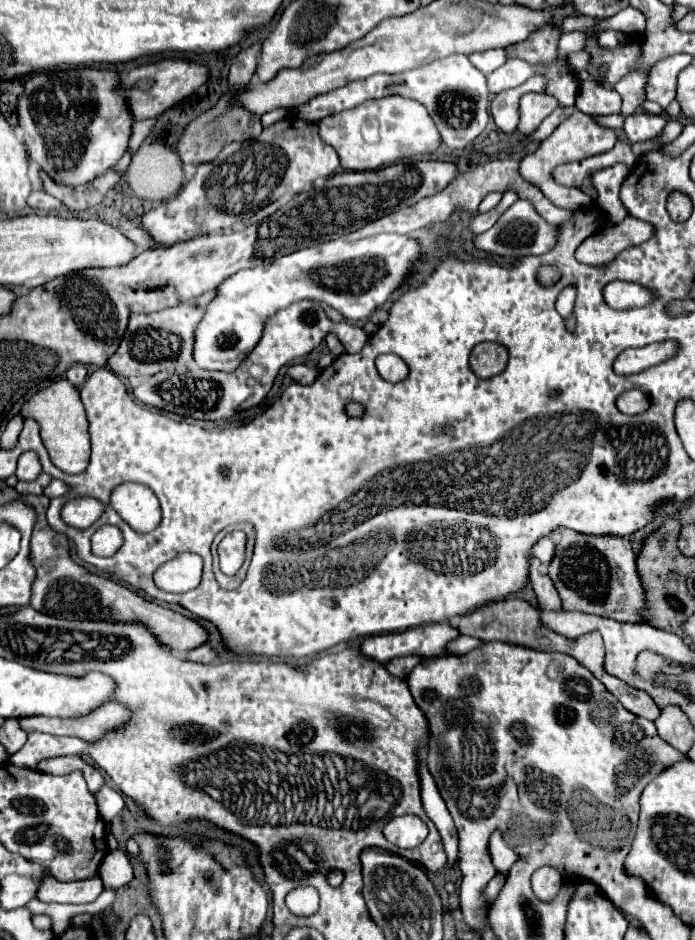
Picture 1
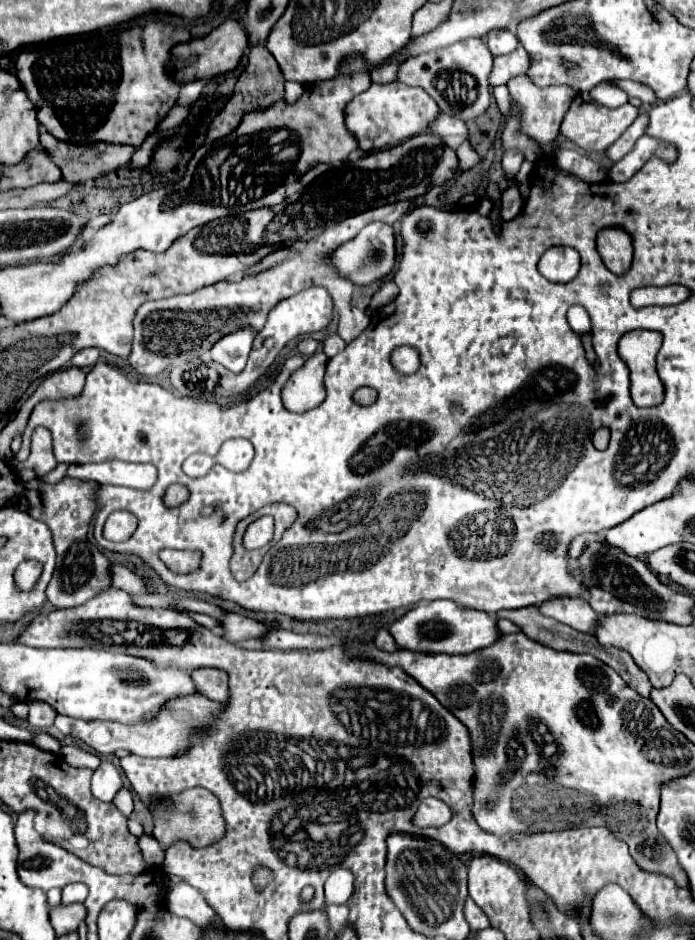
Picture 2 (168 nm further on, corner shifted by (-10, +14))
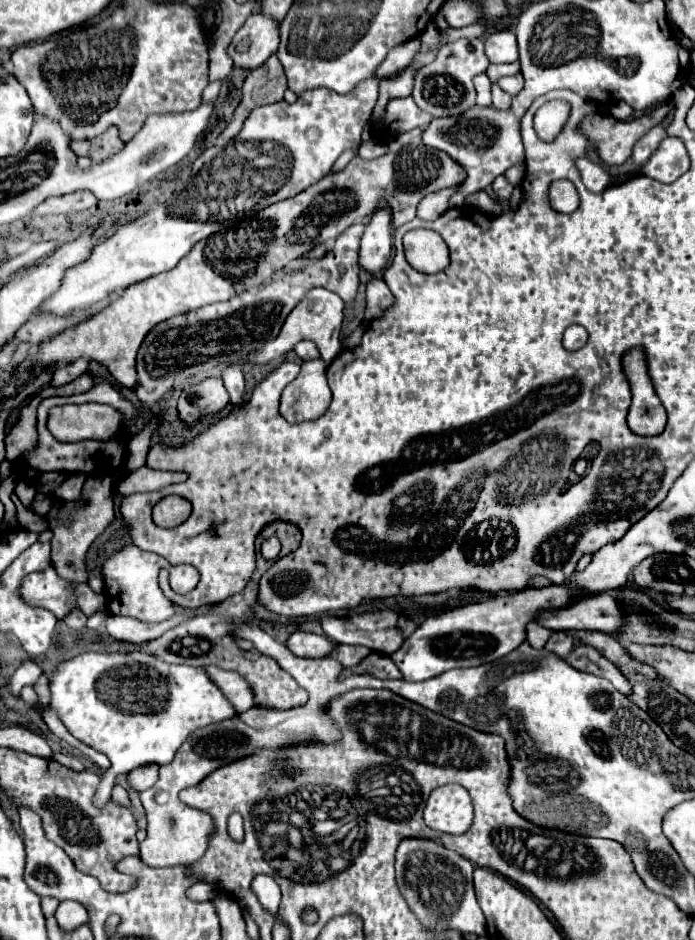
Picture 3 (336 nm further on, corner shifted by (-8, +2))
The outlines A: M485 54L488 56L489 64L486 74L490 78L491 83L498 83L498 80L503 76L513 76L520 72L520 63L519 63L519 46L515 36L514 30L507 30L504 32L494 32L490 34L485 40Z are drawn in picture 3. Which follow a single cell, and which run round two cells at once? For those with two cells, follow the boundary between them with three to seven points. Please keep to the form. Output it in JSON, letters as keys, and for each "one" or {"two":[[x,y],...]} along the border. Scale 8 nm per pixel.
{"A":{"two":[[518,61],[504,62],[491,63]]}}

